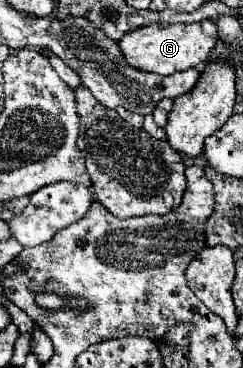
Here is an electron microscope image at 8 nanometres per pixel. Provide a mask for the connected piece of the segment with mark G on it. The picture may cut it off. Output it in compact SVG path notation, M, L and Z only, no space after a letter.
M203 19L191 25L179 23L151 23L141 29L129 31L119 39L119 45L125 53L129 65L145 71L153 71L159 75L169 75L175 71L185 71L197 67L201 61L207 61L217 45L217 27L213 21Z

